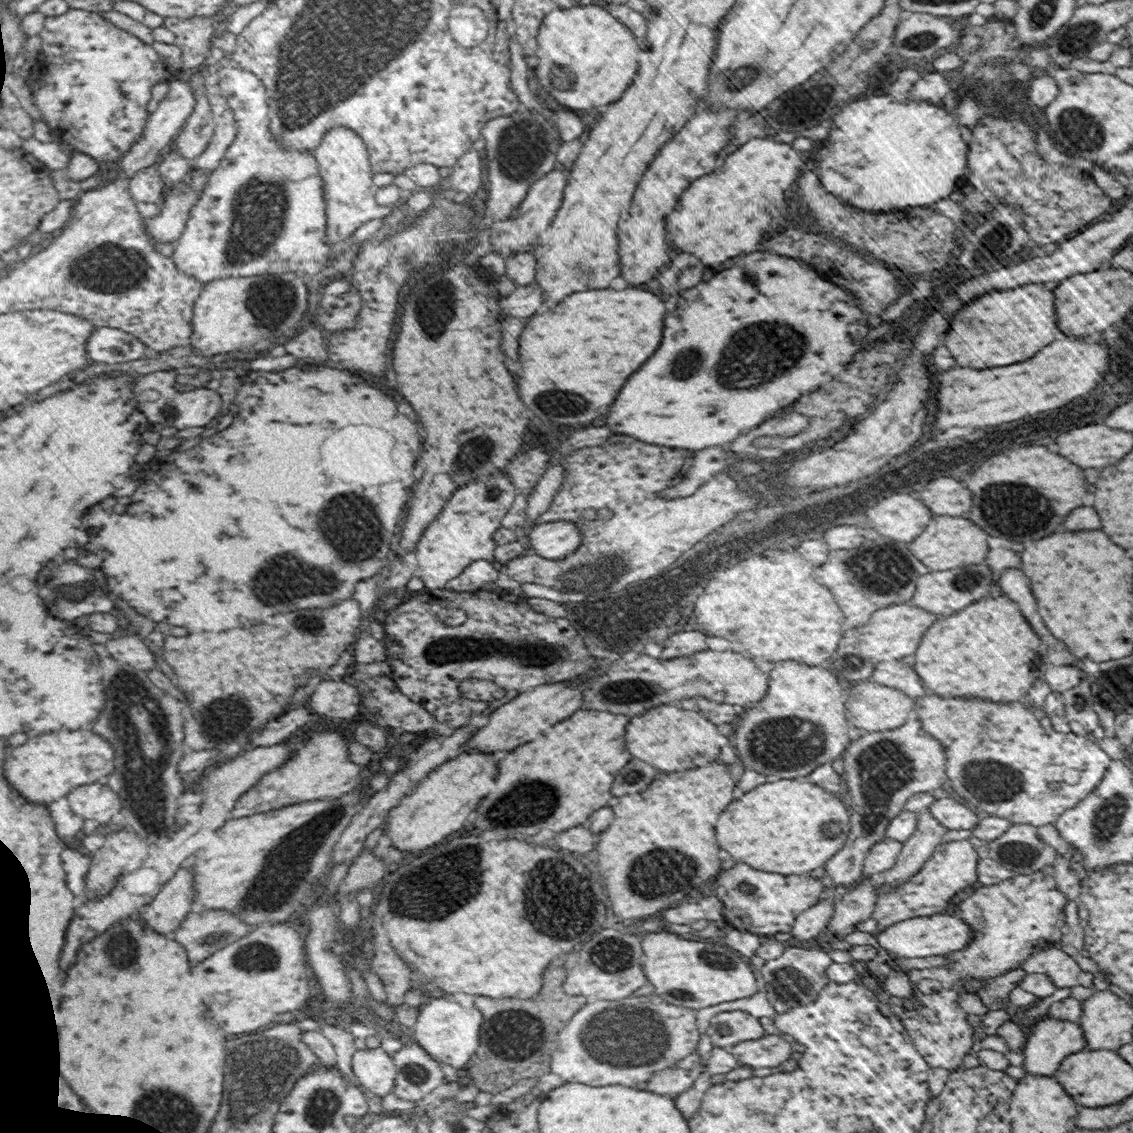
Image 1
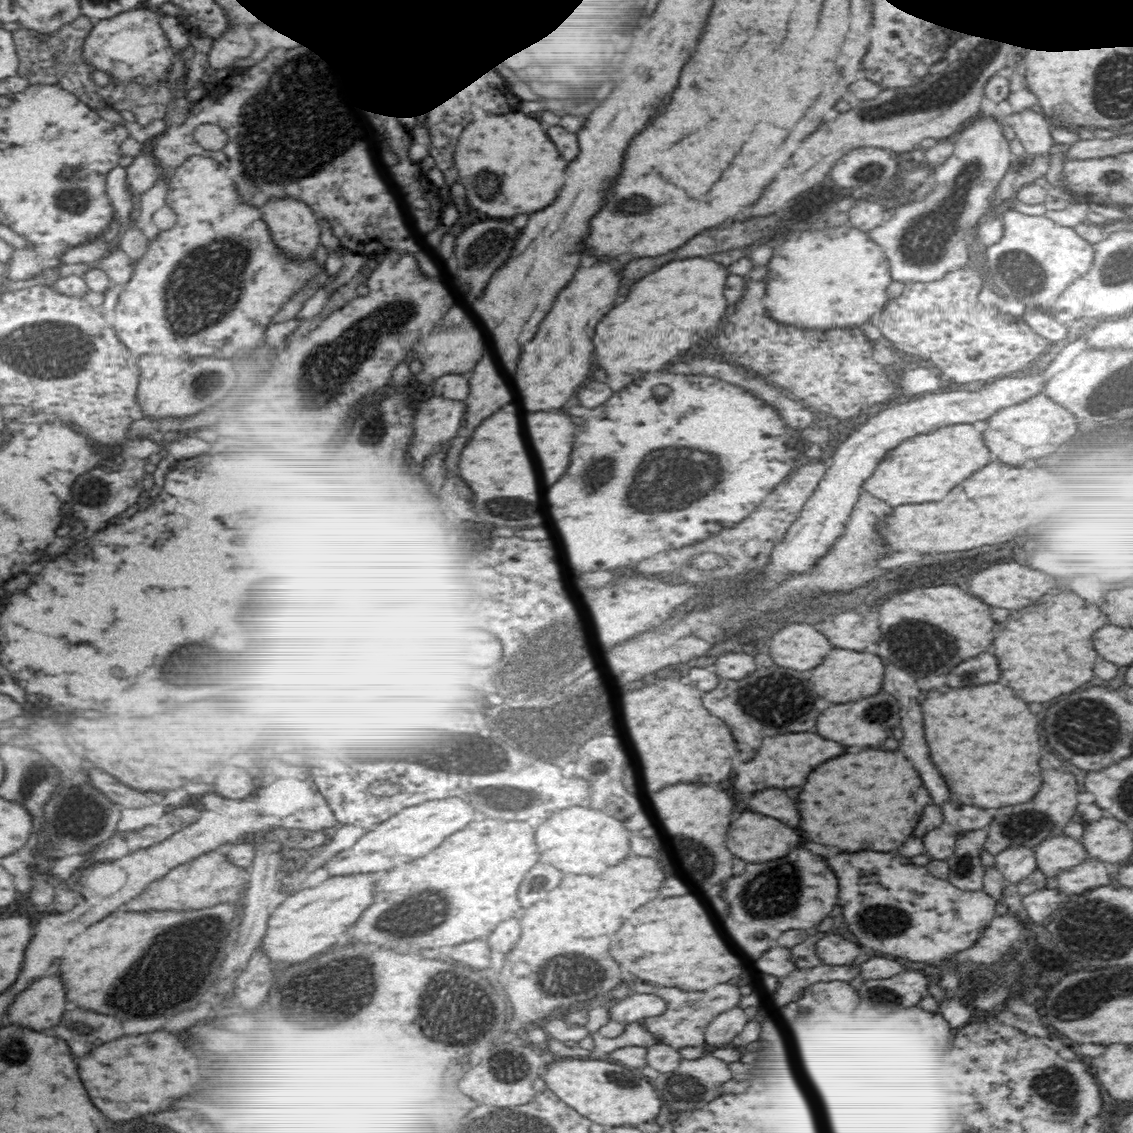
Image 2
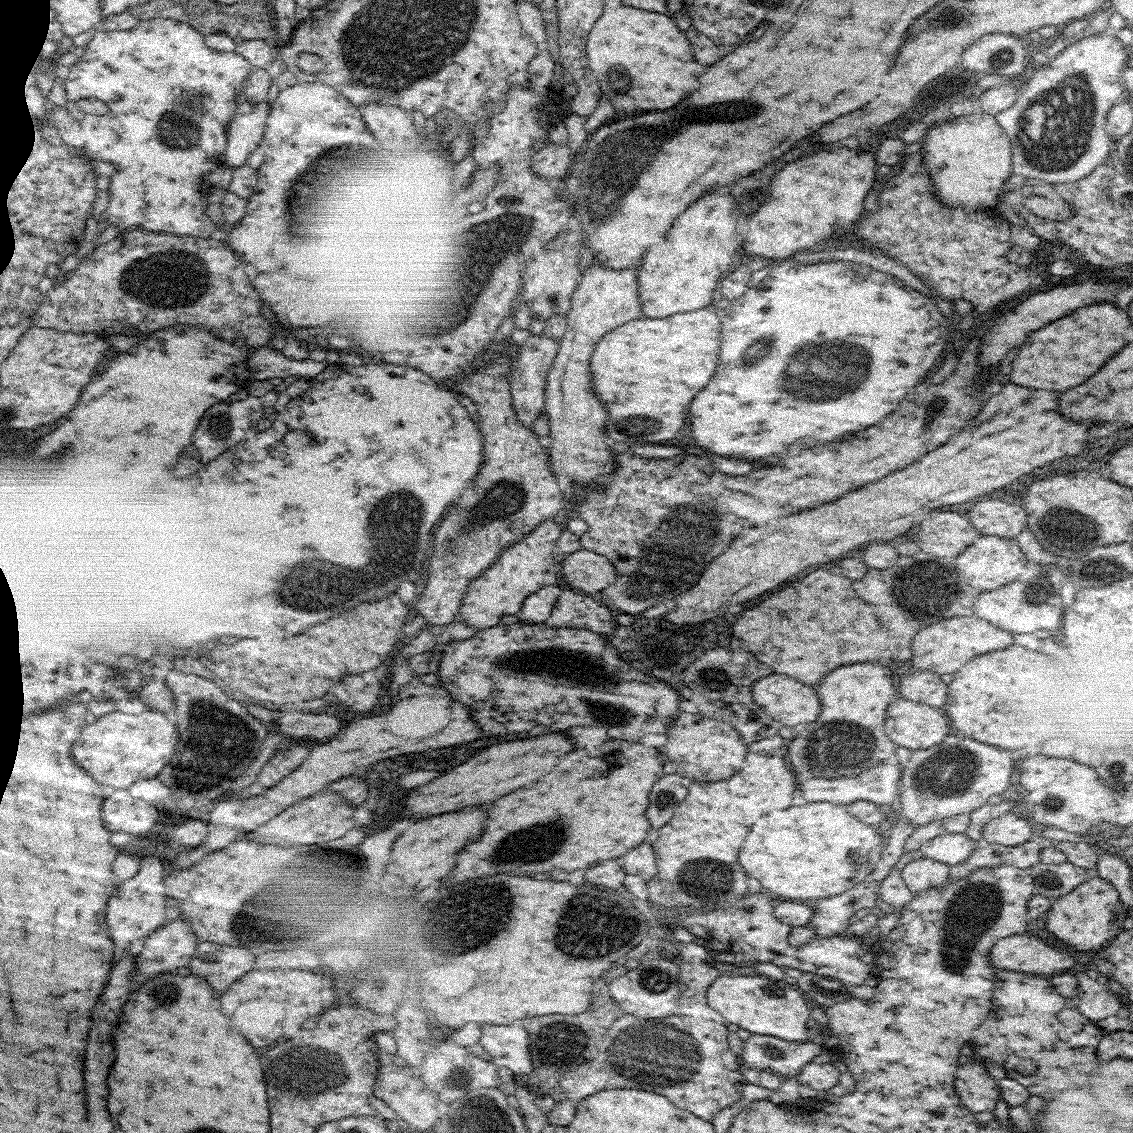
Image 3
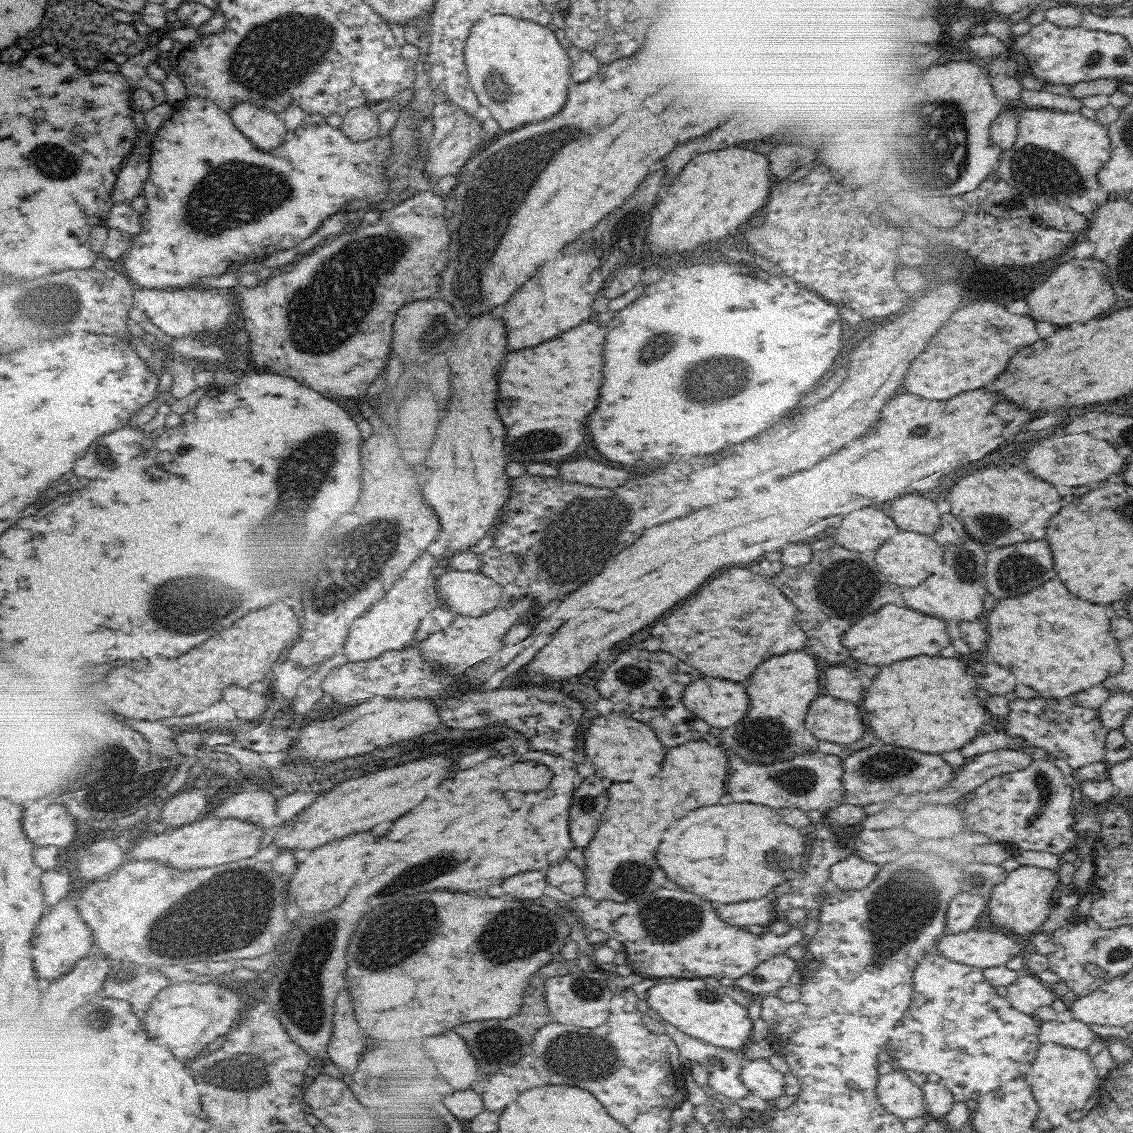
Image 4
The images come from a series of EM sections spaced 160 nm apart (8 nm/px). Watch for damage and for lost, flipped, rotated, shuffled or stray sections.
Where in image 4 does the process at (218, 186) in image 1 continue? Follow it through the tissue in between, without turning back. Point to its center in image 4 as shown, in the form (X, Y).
(213, 200)

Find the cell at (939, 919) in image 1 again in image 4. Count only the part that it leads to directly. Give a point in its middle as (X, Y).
(984, 949)

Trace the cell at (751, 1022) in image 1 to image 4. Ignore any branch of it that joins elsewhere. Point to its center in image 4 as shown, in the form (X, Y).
(724, 1065)

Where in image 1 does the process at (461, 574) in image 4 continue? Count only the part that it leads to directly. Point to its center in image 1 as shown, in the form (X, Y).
(555, 541)

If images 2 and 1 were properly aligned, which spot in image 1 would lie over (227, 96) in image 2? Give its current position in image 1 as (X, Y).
(268, 13)

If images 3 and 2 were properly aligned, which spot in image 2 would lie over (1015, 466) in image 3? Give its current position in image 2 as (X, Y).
(874, 579)

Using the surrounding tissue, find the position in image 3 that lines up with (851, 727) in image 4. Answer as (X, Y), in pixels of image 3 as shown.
(928, 729)

